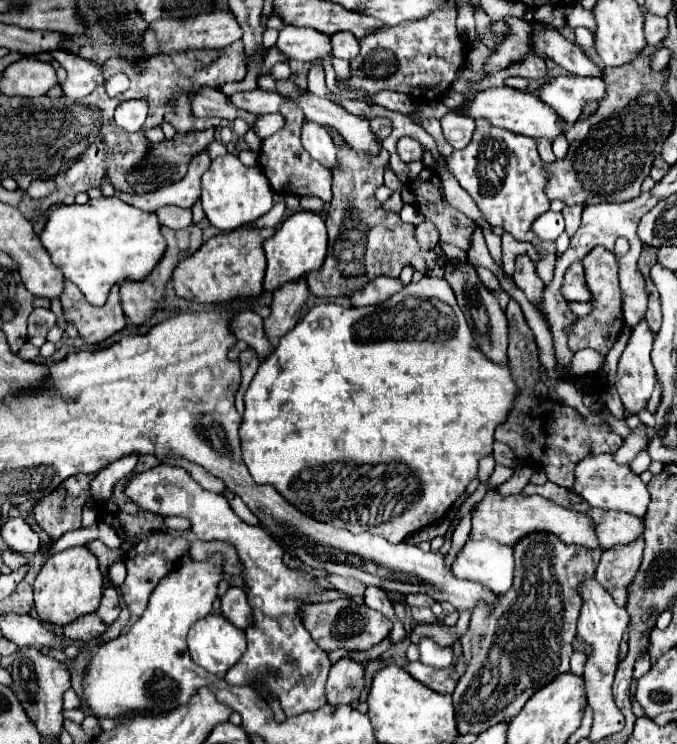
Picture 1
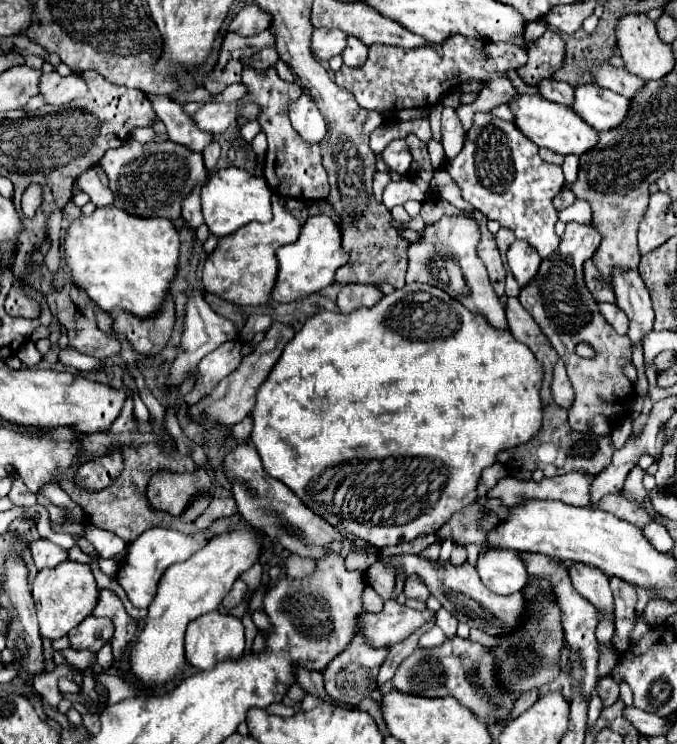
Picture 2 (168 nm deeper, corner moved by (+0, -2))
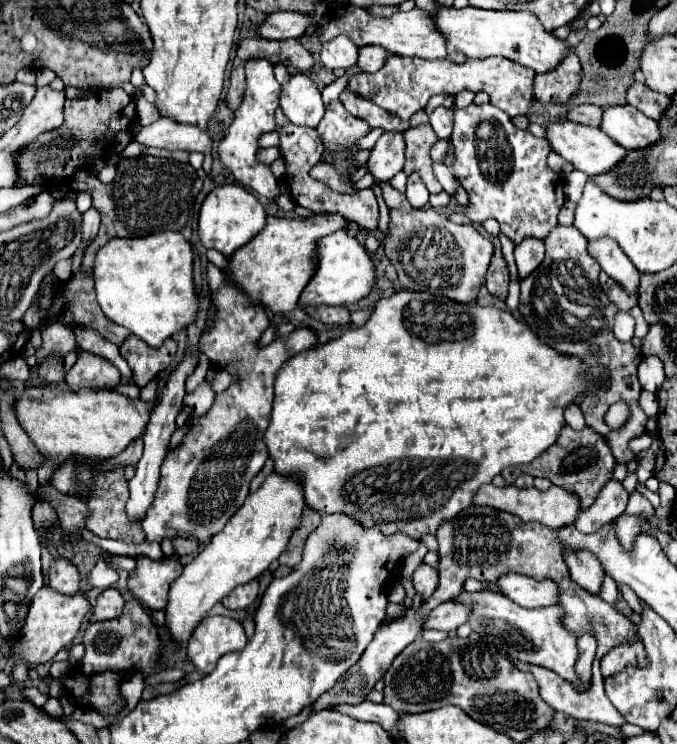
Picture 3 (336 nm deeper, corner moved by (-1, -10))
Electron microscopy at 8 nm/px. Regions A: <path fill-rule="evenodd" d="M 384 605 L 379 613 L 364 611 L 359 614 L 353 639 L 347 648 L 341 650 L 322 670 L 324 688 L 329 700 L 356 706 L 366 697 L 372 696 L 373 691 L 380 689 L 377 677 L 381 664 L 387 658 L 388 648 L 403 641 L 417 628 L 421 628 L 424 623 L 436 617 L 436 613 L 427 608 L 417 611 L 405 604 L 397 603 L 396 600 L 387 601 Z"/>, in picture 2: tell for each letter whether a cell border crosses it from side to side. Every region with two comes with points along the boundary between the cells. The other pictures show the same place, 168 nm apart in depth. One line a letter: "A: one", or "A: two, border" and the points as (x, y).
A: two, border (356, 634), (370, 646), (387, 648)

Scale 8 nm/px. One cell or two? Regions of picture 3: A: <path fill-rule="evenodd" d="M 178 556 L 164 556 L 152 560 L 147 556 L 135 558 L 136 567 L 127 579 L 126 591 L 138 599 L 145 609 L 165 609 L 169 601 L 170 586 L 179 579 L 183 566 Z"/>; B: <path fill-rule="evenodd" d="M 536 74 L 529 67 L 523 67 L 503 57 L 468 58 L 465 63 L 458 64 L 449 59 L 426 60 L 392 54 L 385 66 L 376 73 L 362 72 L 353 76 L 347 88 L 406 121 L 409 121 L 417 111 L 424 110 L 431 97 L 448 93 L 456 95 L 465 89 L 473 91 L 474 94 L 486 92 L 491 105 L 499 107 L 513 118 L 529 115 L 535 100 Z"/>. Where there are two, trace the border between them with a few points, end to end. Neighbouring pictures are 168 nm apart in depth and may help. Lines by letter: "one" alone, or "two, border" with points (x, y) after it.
A: one
B: one

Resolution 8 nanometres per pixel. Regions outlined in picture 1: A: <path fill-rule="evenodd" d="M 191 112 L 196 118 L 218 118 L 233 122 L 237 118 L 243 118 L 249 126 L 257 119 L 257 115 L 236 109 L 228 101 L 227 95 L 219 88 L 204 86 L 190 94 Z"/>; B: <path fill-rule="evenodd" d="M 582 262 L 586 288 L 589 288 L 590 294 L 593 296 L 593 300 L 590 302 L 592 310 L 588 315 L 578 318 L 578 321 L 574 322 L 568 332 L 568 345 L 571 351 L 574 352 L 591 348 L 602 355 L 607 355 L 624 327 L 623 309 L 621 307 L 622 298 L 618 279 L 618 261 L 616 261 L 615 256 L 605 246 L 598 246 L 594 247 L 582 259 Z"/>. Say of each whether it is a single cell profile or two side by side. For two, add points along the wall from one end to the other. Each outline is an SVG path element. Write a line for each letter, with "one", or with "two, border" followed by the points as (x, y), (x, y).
A: one
B: one

